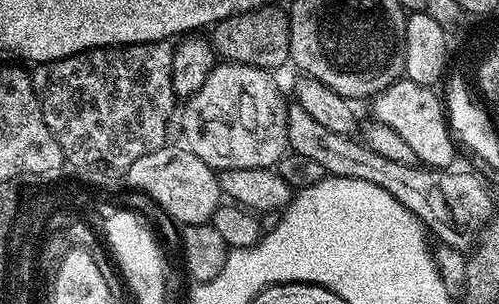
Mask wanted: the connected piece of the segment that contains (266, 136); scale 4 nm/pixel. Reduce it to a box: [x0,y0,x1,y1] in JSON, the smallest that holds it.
[181,62,289,173]

